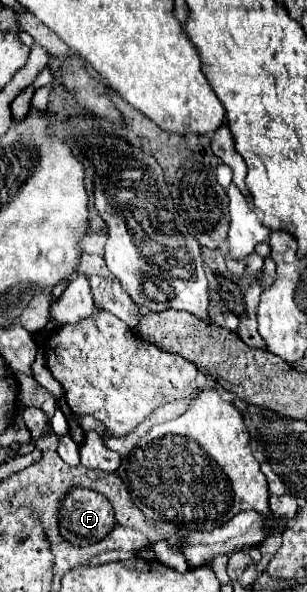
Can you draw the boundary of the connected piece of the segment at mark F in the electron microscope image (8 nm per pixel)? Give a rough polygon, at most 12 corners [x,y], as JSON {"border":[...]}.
{"border":[[74,487],[58,509],[72,545],[92,545],[114,529],[112,505]]}

